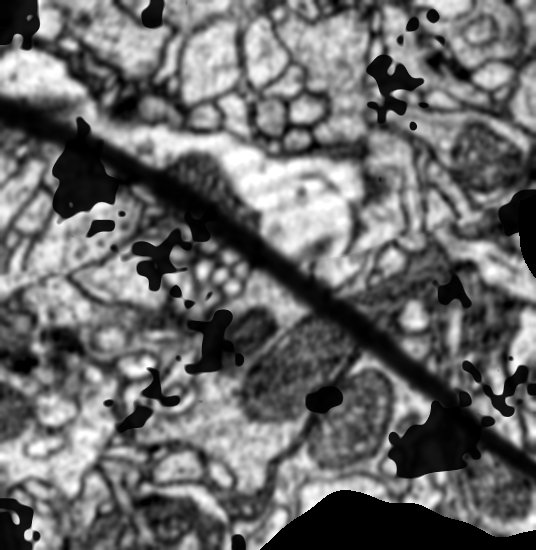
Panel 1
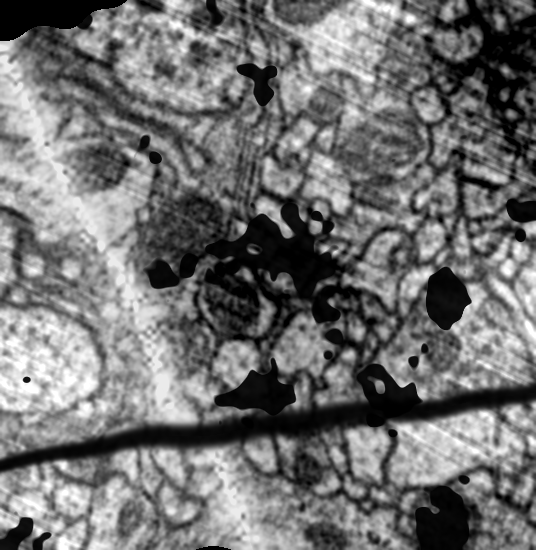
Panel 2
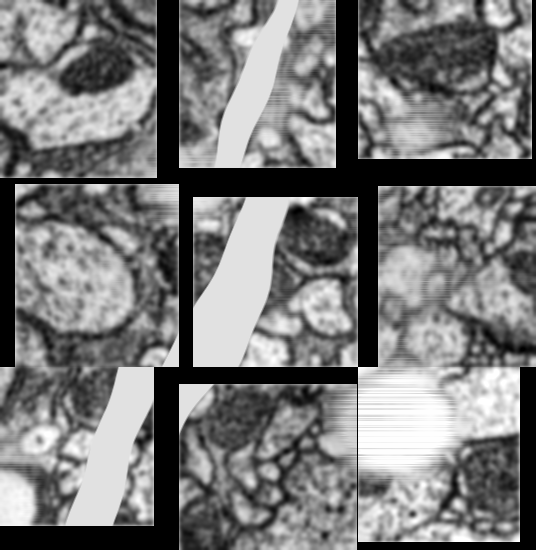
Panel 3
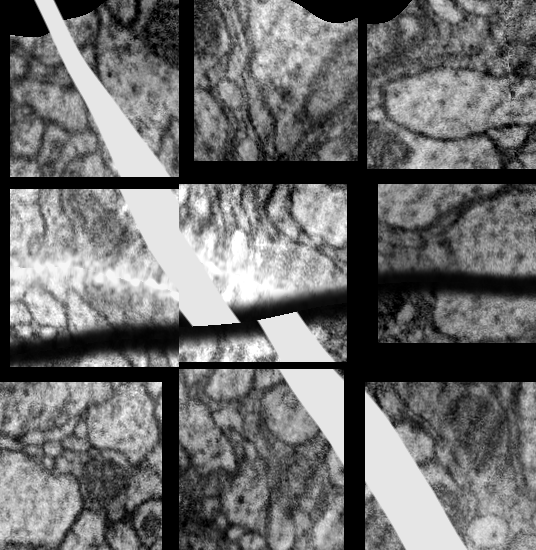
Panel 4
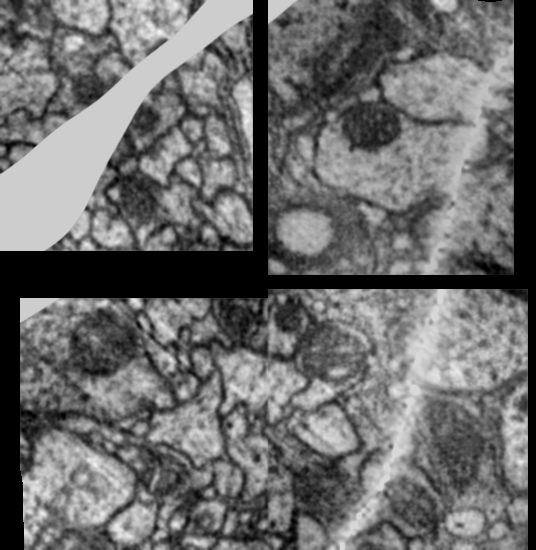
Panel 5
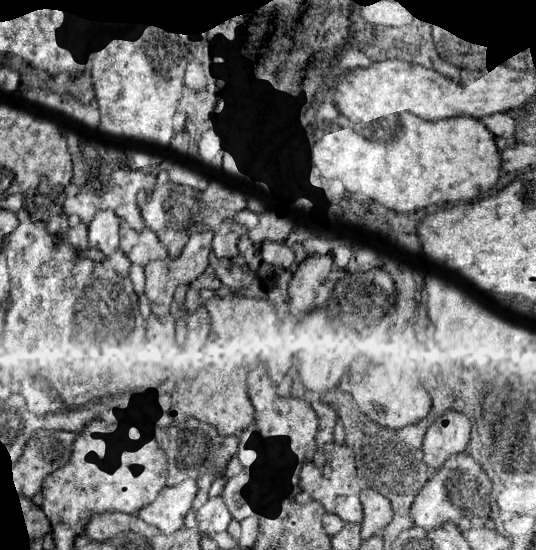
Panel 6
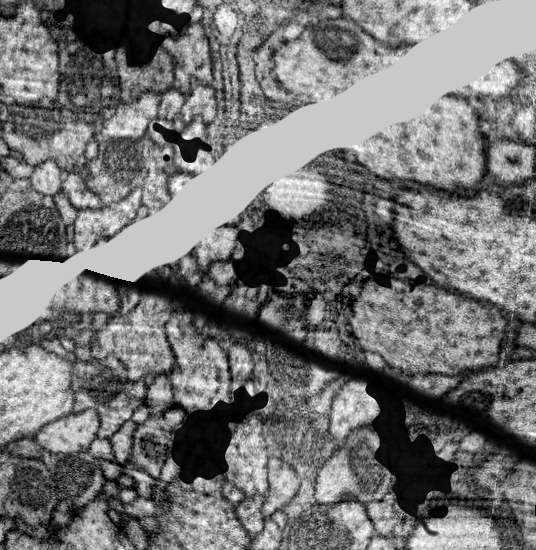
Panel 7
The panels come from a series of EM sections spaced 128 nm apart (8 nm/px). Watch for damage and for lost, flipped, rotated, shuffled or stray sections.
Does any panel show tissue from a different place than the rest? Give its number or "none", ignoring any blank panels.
1

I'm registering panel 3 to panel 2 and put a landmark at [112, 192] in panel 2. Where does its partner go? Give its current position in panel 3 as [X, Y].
[105, 94]

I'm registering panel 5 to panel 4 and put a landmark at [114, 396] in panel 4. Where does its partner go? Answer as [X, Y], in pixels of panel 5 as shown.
[186, 398]

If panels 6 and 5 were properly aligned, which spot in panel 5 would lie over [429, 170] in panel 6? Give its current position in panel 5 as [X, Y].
[408, 167]

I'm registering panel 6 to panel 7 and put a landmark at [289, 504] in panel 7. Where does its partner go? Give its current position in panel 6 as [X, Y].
[385, 536]

